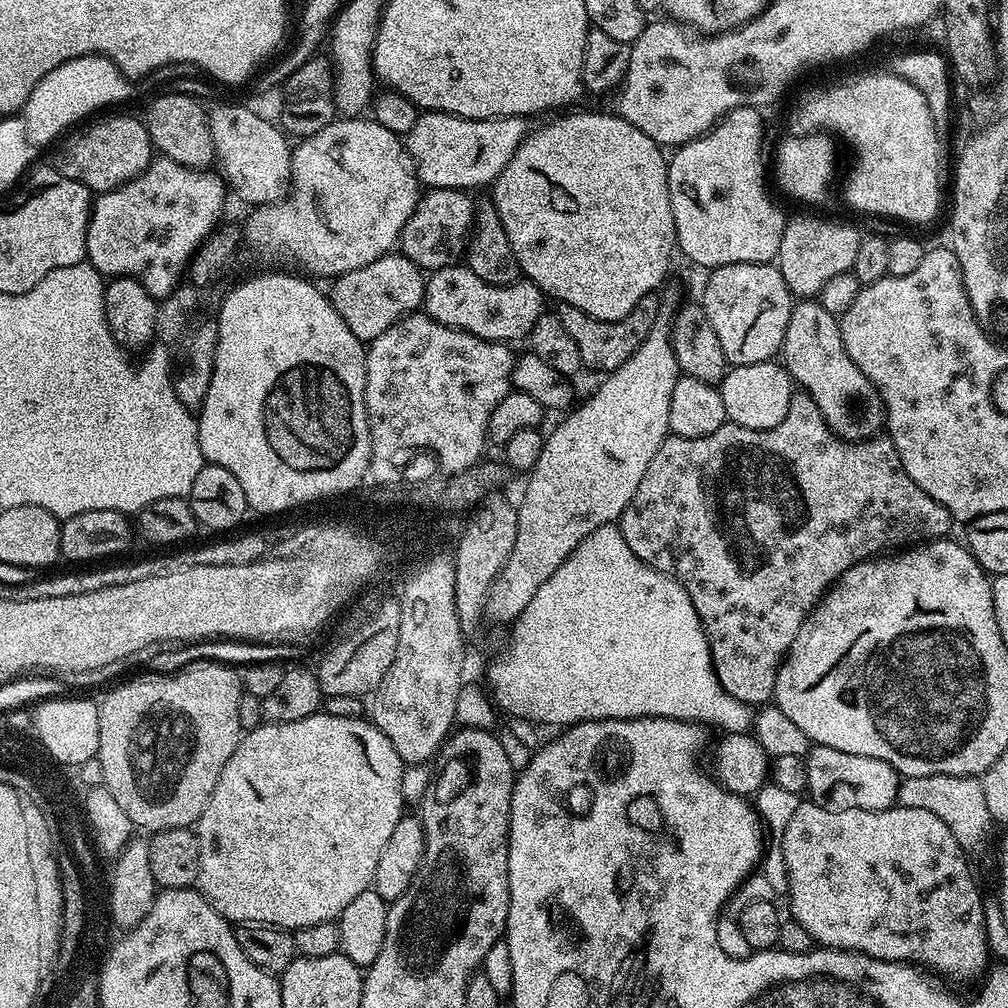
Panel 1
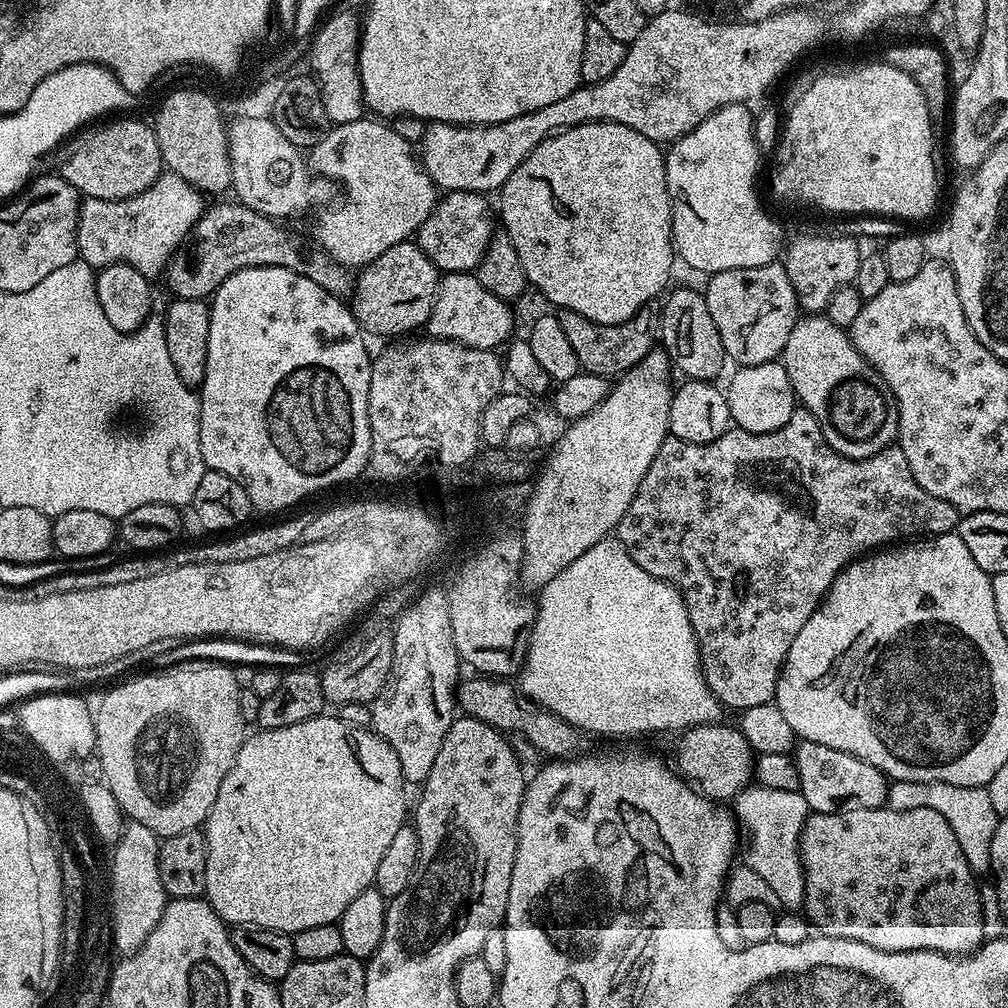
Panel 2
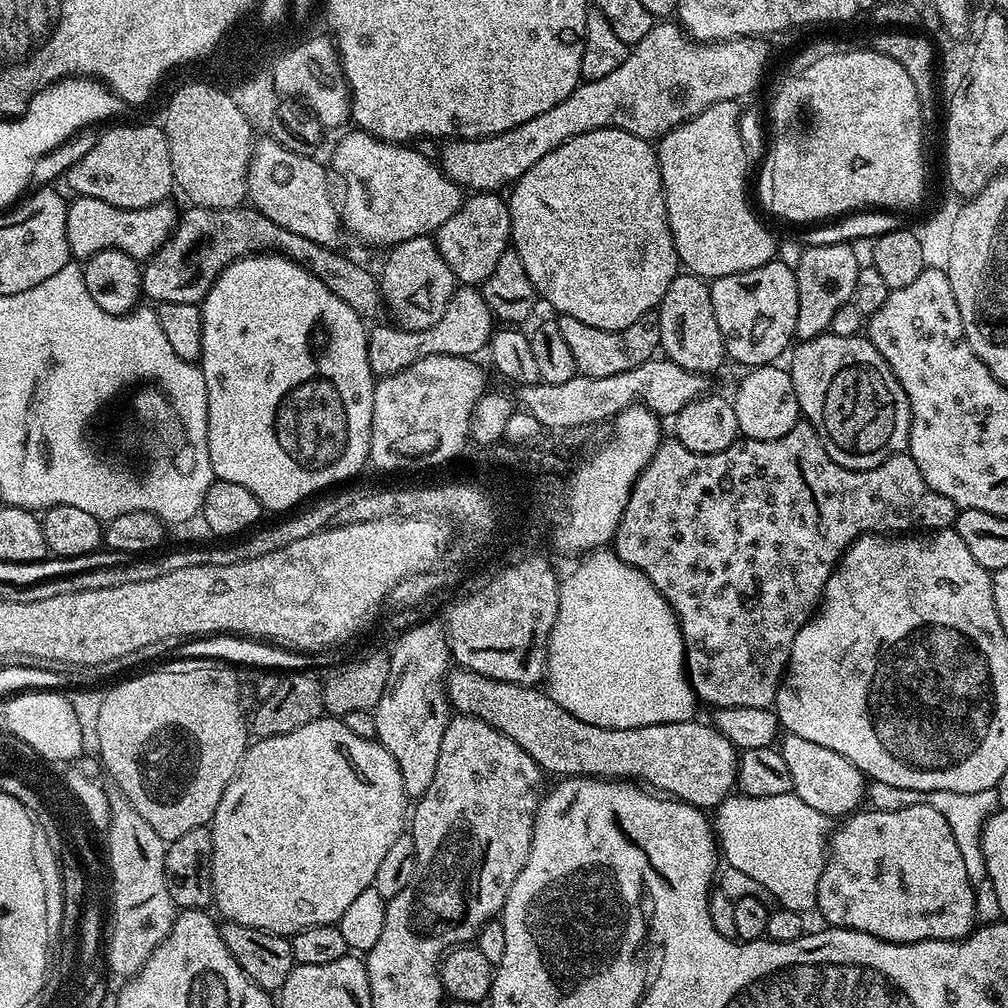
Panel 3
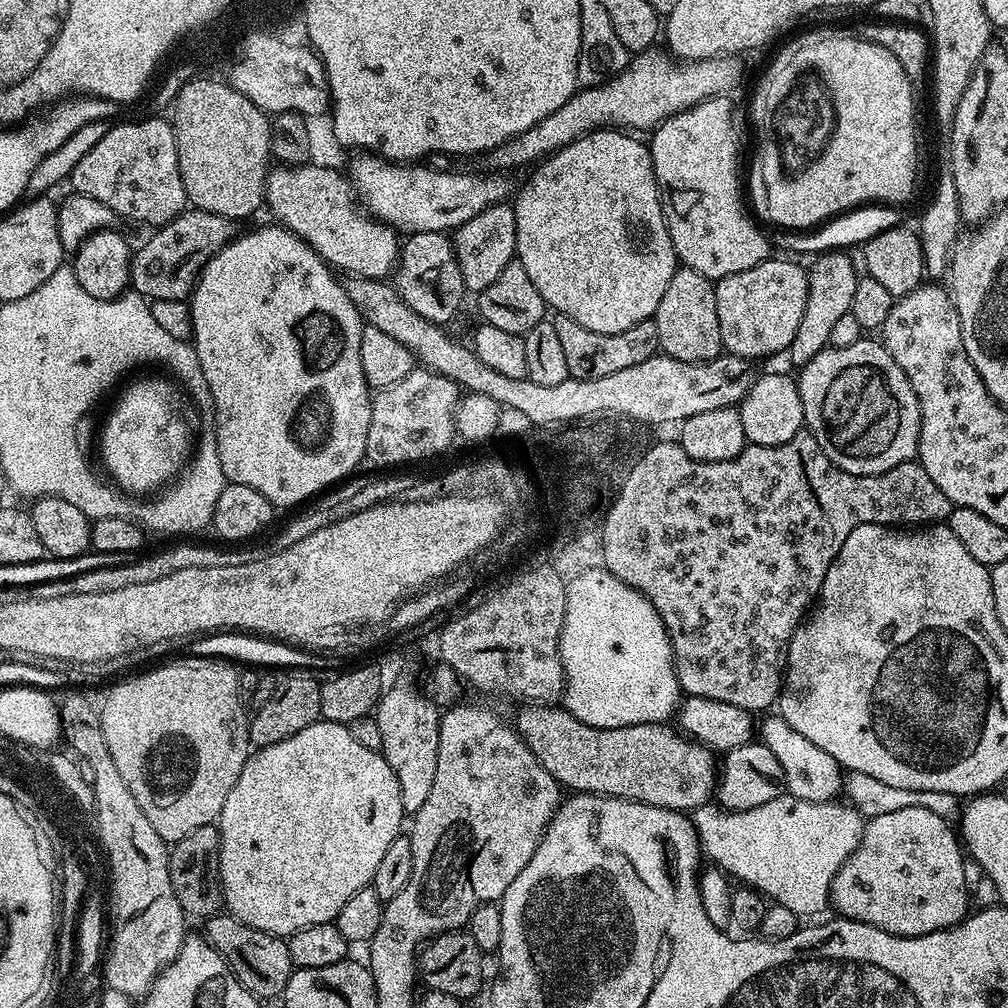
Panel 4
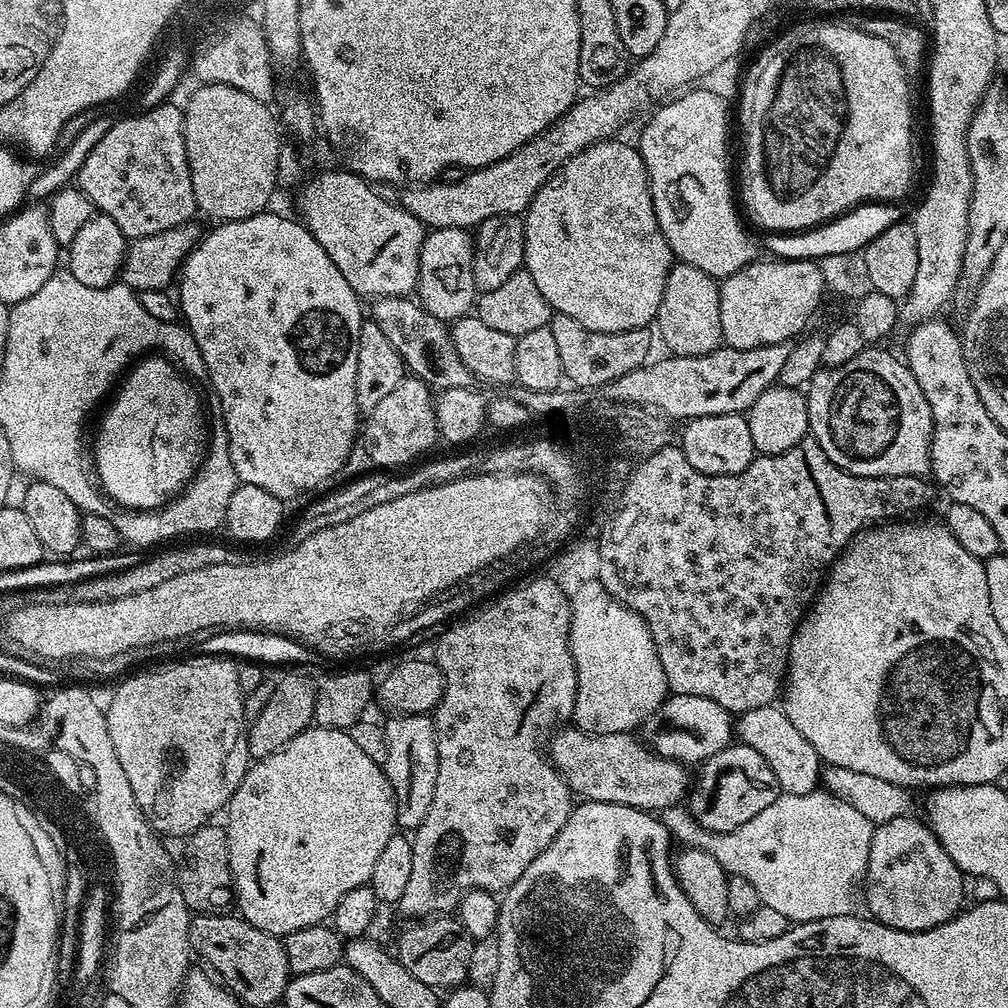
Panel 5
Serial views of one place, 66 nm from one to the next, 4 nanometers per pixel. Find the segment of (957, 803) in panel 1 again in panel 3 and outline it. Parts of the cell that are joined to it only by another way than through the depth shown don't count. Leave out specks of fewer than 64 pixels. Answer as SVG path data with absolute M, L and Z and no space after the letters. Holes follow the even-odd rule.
M874 780L867 785L866 800L878 812L902 810L906 806L915 804L934 806L934 810L938 810L938 814L942 814L942 818L945 818L950 825L958 850L961 851L962 862L965 863L966 876L970 879L972 886L975 887L988 879L985 854L981 846L981 834L984 831L985 822L995 813L1000 804L995 789L978 791L977 794L961 794L946 790L923 792L922 790L902 790L902 786L890 786L886 782Z

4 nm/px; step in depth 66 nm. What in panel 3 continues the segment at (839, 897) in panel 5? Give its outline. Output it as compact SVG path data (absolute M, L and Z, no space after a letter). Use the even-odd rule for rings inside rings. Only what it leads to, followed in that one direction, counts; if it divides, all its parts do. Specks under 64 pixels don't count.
M787 792L786 794L774 794L773 796L767 796L766 798L758 798L757 796L745 796L743 794L729 794L729 796L727 796L727 798L714 809L714 835L718 841L719 851L722 853L723 863L725 860L725 862L728 863L734 871L741 872L741 874L744 875L746 879L753 880L753 882L756 883L757 886L760 888L765 888L765 890L768 891L769 894L777 900L775 903L779 905L779 907L789 908L790 910L794 910L795 912L799 912L801 914L807 913L807 908L810 908L810 910L816 908L816 891L818 890L818 878L824 872L824 861L826 859L826 837L829 835L830 832L830 827L828 828L828 824L830 824L829 816L827 816L826 814L822 814L818 810L814 810L814 806L806 806L806 802L802 802L802 798L798 798L792 792Z

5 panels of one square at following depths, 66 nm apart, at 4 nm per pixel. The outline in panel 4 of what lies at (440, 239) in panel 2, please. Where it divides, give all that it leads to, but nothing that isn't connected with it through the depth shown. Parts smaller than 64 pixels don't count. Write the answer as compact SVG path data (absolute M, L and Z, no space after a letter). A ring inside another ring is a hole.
M509 203L492 204L481 214L455 229L452 236L456 260L462 270L465 289L478 294L497 280L508 264L513 263L517 244L517 218L515 209Z

